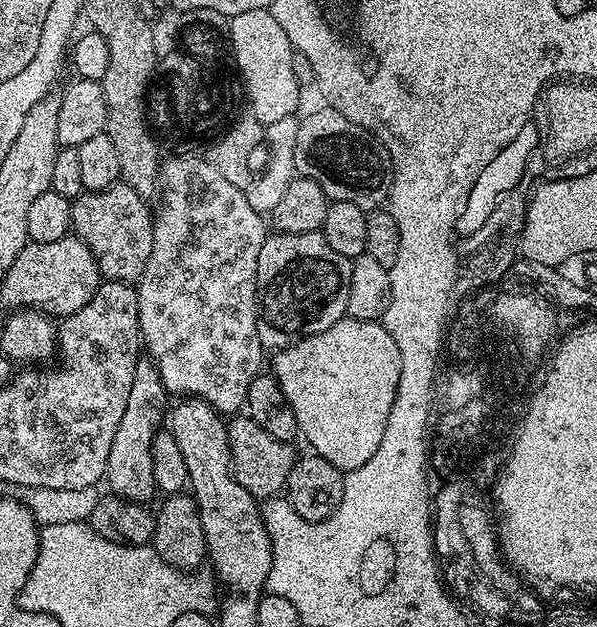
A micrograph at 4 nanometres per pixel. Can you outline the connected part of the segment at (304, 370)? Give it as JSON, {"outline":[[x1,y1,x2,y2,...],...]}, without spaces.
{"outline":[[347,317,324,333,307,335,291,343,294,344,275,357,272,374,296,413,301,438,310,442,313,454,324,457,337,471,360,469,380,449,380,441,384,441,384,425,388,425,400,381,400,349,396,349,396,341,392,341,381,322]]}

